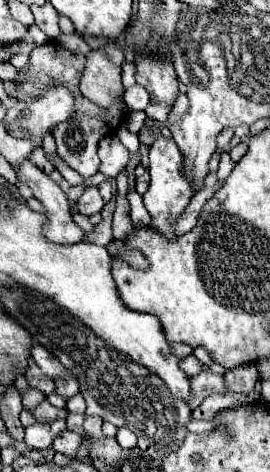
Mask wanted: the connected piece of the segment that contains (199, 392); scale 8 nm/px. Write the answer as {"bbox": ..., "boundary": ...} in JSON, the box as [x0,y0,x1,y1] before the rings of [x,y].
{"bbox":[190,368,228,408],"boundary":[[[204,368],[198,376],[192,378],[192,402],[190,406],[196,408],[200,406],[200,402],[212,394],[224,394],[228,388],[224,384],[224,376],[216,374],[208,368]]]}

